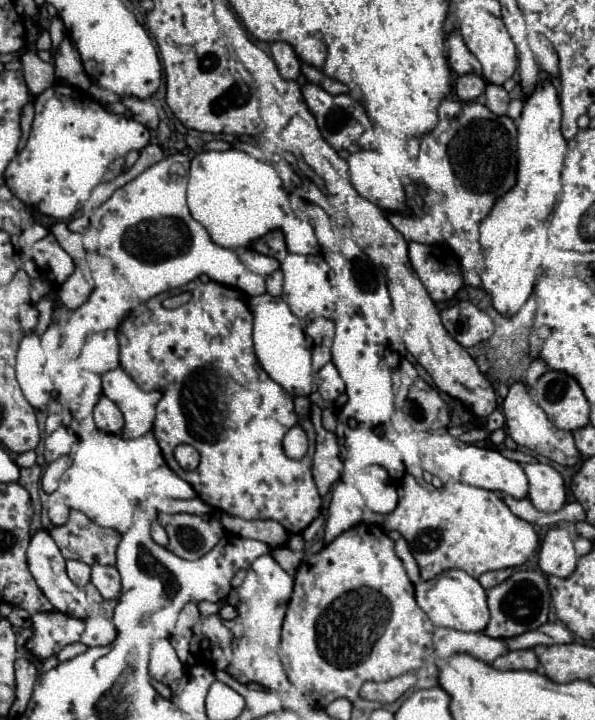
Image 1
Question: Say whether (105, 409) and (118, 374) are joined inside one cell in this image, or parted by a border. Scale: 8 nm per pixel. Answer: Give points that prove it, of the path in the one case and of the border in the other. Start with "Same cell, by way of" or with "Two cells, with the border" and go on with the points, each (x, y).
Two cells, with the border (103, 395), (112, 400), (124, 415), (125, 426), (122, 434)

